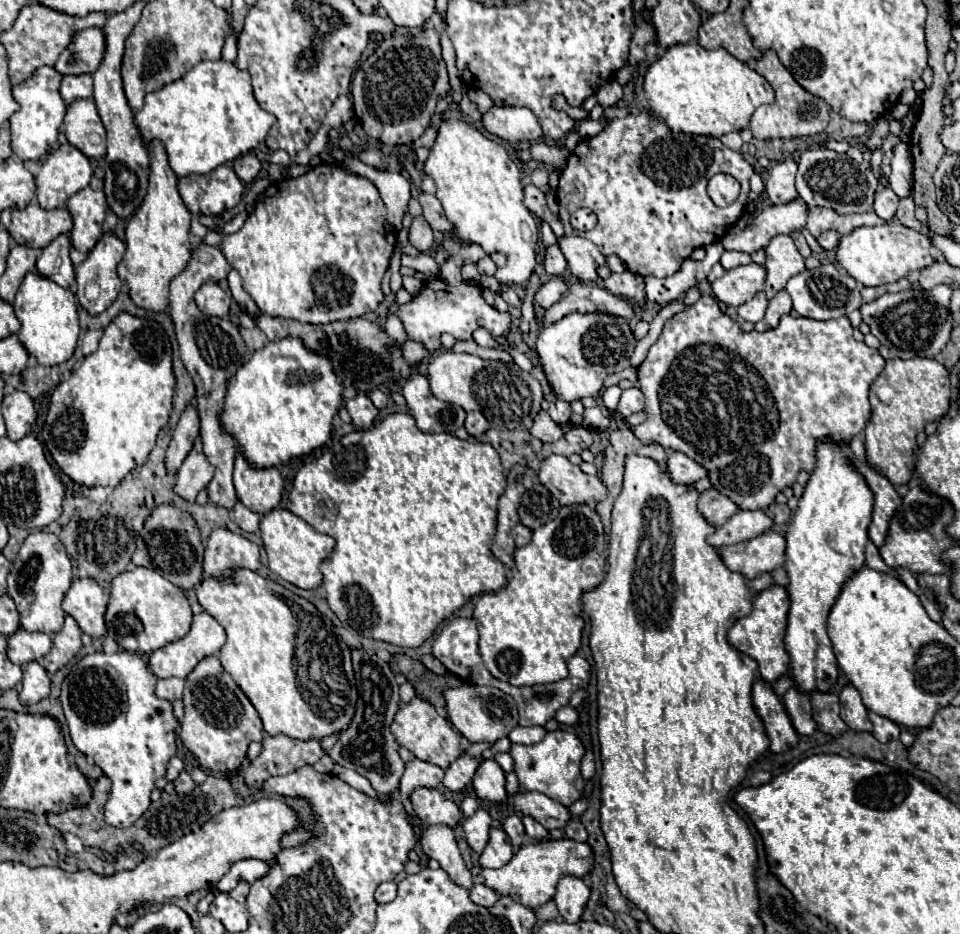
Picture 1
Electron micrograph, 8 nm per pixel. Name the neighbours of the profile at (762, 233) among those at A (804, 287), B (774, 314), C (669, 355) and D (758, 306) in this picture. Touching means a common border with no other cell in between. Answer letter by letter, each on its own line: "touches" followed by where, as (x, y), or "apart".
A: apart
B: apart
C: apart
D: apart

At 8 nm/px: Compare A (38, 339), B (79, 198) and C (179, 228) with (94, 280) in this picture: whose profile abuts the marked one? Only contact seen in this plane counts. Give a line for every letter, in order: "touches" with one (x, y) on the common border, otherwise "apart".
A: touches (75, 296)
B: touches (95, 244)
C: touches (119, 263)

